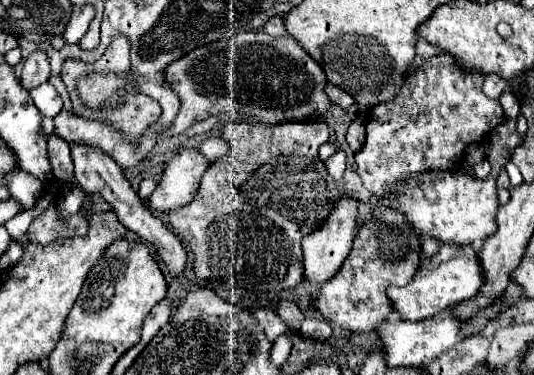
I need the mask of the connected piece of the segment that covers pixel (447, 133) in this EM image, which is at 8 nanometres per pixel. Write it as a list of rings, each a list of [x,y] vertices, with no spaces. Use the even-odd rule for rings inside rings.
[[[445,52],[431,56],[405,78],[393,102],[377,104],[369,114],[365,146],[355,152],[357,172],[365,188],[381,196],[399,178],[425,170],[457,170],[465,148],[481,142],[503,118],[499,102],[483,94],[483,76],[463,72]]]

